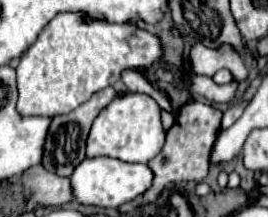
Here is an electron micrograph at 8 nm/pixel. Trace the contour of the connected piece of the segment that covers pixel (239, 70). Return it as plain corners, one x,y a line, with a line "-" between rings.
195,44
190,50
190,68
196,74
204,74
204,76
214,76
220,68
228,68
236,82
248,80
248,68
240,60
240,56
232,52
232,48
212,50
212,48
204,48
202,44

